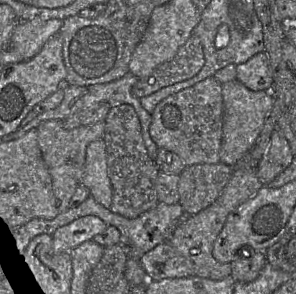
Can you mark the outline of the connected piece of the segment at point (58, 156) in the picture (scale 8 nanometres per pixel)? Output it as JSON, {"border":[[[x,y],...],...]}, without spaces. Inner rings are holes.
{"border":[[[47,120],[41,122],[37,130],[38,144],[52,178],[52,186],[57,198],[58,209],[59,212],[63,212],[71,207],[71,199],[77,187],[81,184],[87,147],[91,142],[103,138],[105,121],[68,129],[64,126],[62,120]]]}

